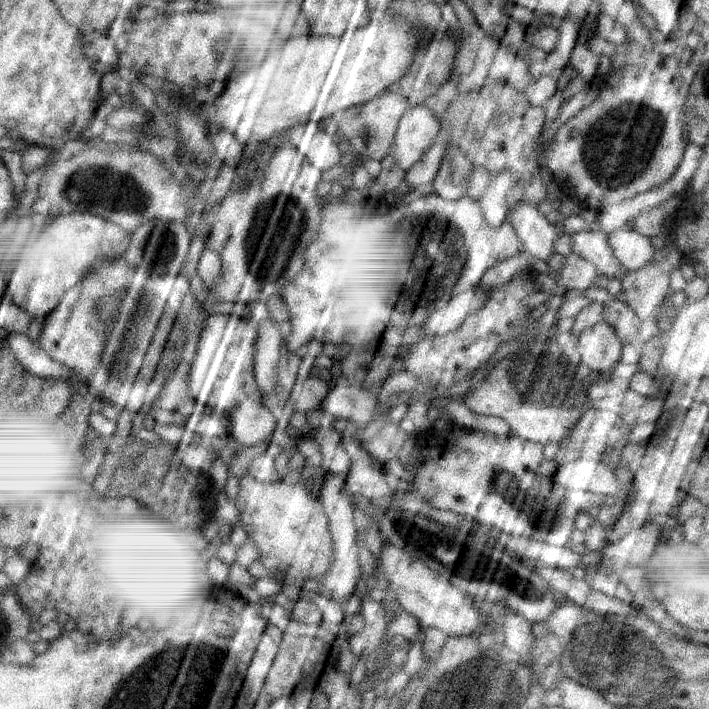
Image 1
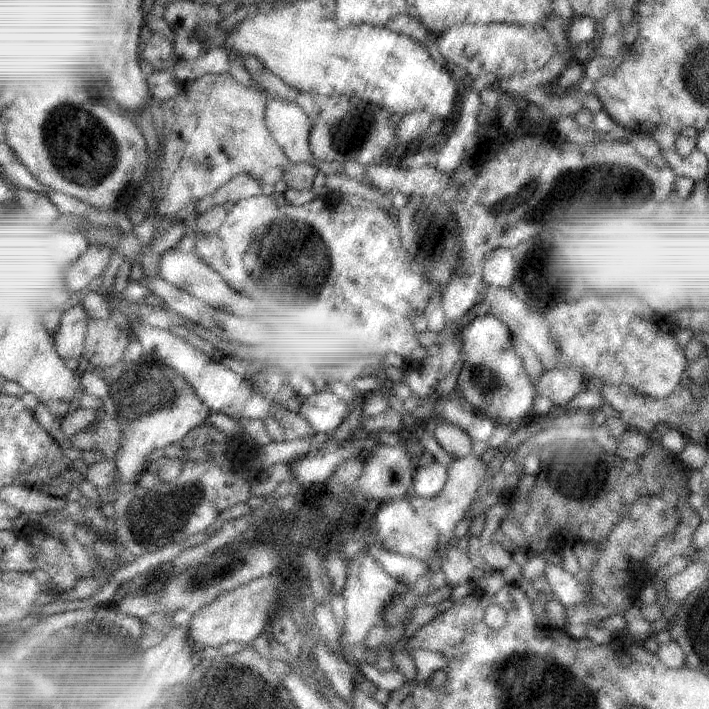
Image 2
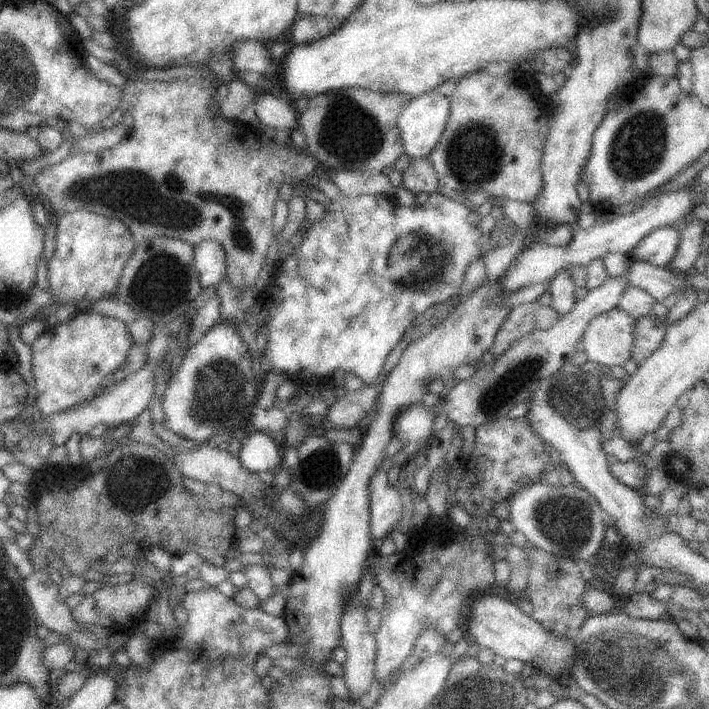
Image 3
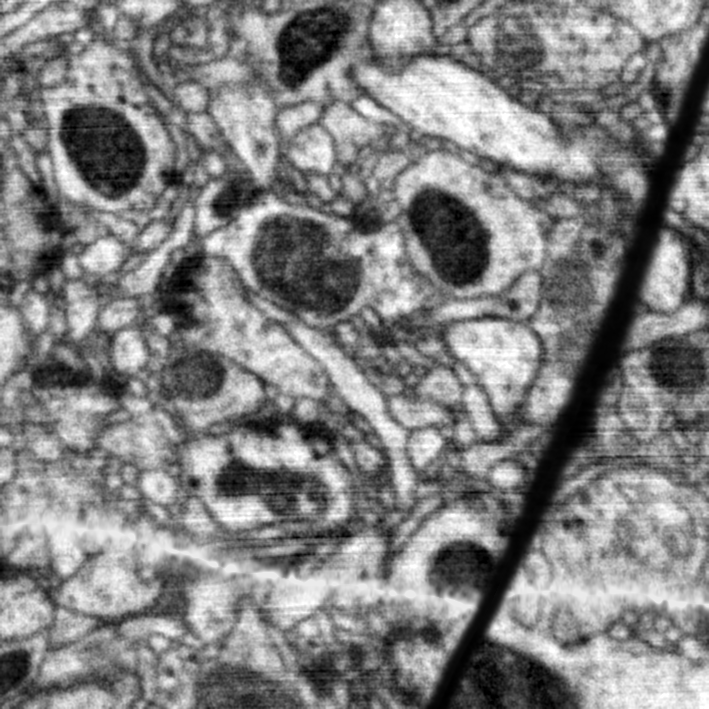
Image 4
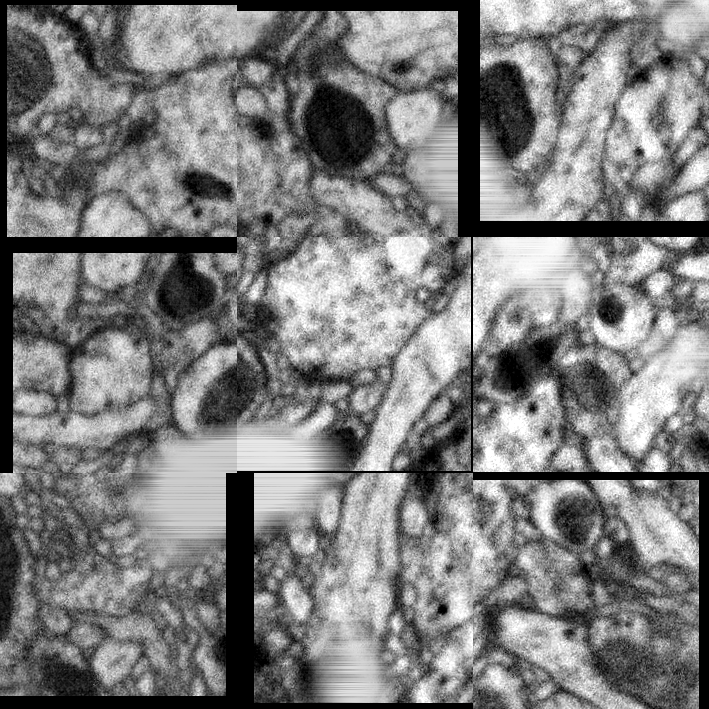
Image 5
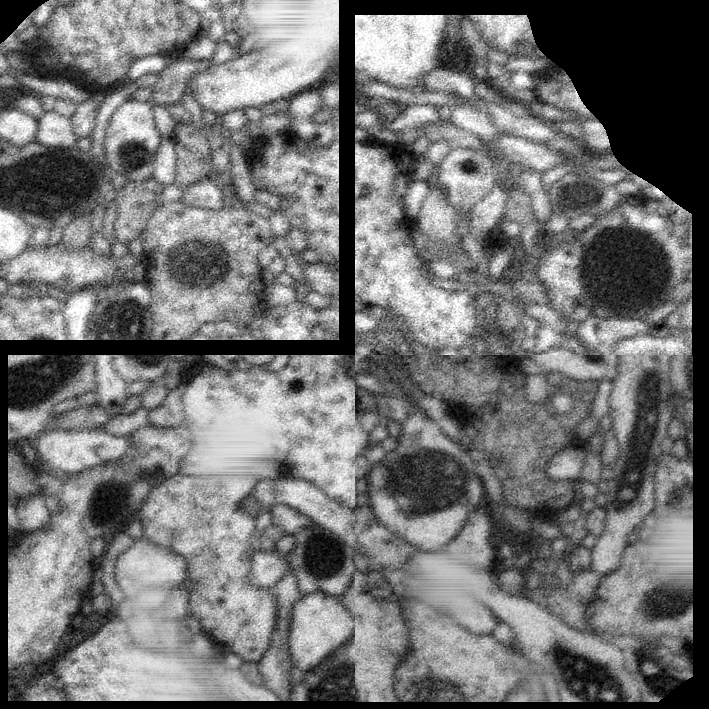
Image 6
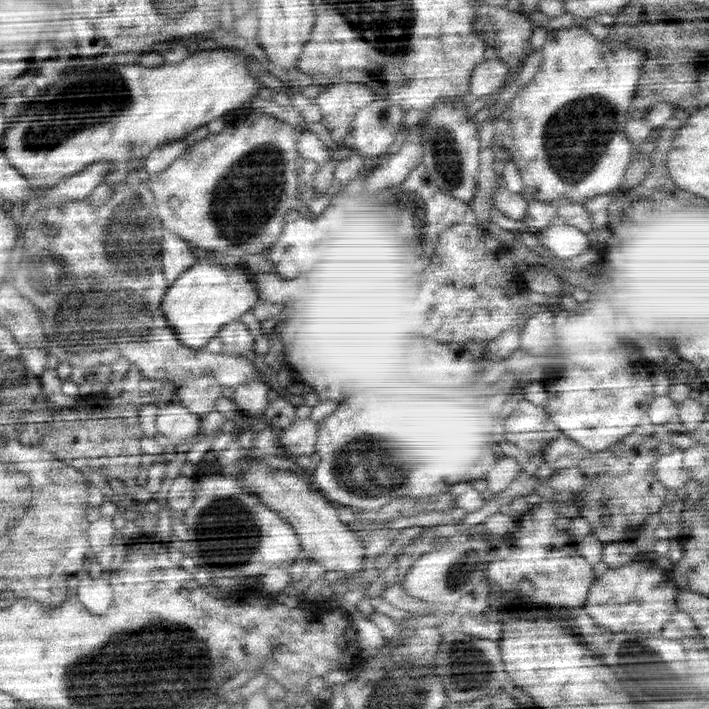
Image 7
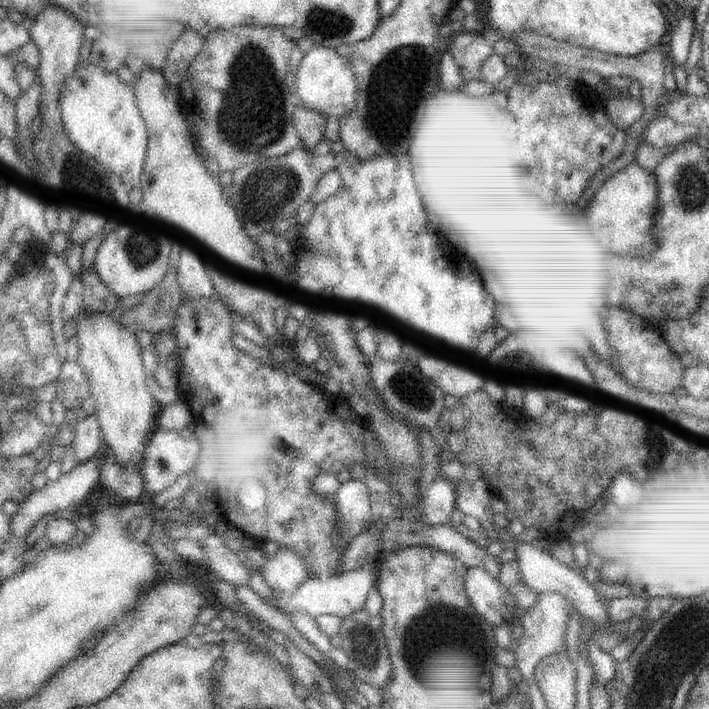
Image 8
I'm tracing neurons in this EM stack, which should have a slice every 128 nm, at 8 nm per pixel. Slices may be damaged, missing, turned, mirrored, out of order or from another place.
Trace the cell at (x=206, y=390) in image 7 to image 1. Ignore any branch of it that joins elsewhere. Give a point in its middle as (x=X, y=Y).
(x=270, y=343)

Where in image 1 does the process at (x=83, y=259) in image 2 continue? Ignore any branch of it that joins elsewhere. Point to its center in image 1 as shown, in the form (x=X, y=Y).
(x=593, y=246)

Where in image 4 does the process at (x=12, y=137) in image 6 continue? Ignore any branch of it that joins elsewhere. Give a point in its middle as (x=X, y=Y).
(x=106, y=255)

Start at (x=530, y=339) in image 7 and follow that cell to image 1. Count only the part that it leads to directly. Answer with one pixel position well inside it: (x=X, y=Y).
(x=601, y=347)

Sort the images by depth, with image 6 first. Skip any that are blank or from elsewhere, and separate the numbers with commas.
6, 8, 5, 3, 2, 1, 4, 7

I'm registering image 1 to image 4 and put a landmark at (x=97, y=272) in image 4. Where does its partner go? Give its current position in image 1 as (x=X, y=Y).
(x=625, y=269)

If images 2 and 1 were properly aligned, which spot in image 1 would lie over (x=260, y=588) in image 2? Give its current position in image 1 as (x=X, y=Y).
(x=448, y=588)

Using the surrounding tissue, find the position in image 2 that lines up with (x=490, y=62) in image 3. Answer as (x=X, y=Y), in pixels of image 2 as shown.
(x=218, y=62)

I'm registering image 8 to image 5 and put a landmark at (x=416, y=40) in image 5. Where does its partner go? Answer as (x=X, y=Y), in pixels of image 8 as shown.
(x=320, y=6)

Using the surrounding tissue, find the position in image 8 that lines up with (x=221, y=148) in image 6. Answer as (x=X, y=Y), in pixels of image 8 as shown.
(x=166, y=338)

